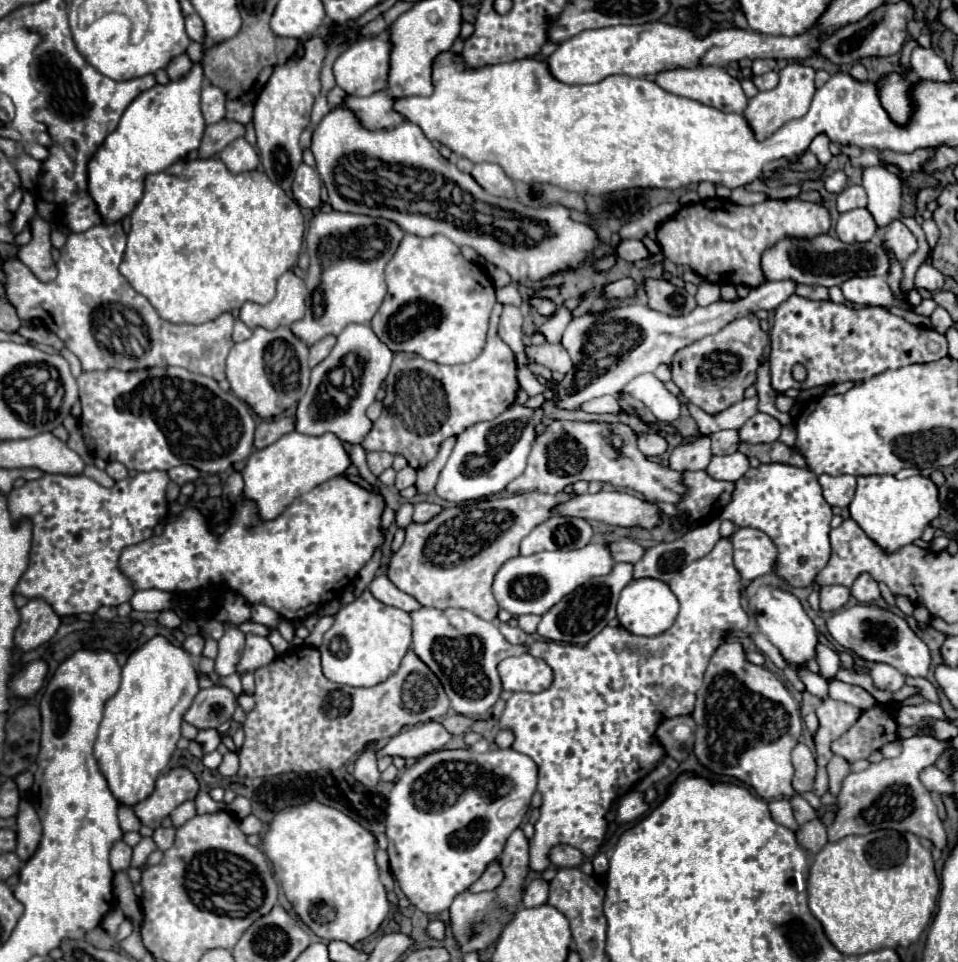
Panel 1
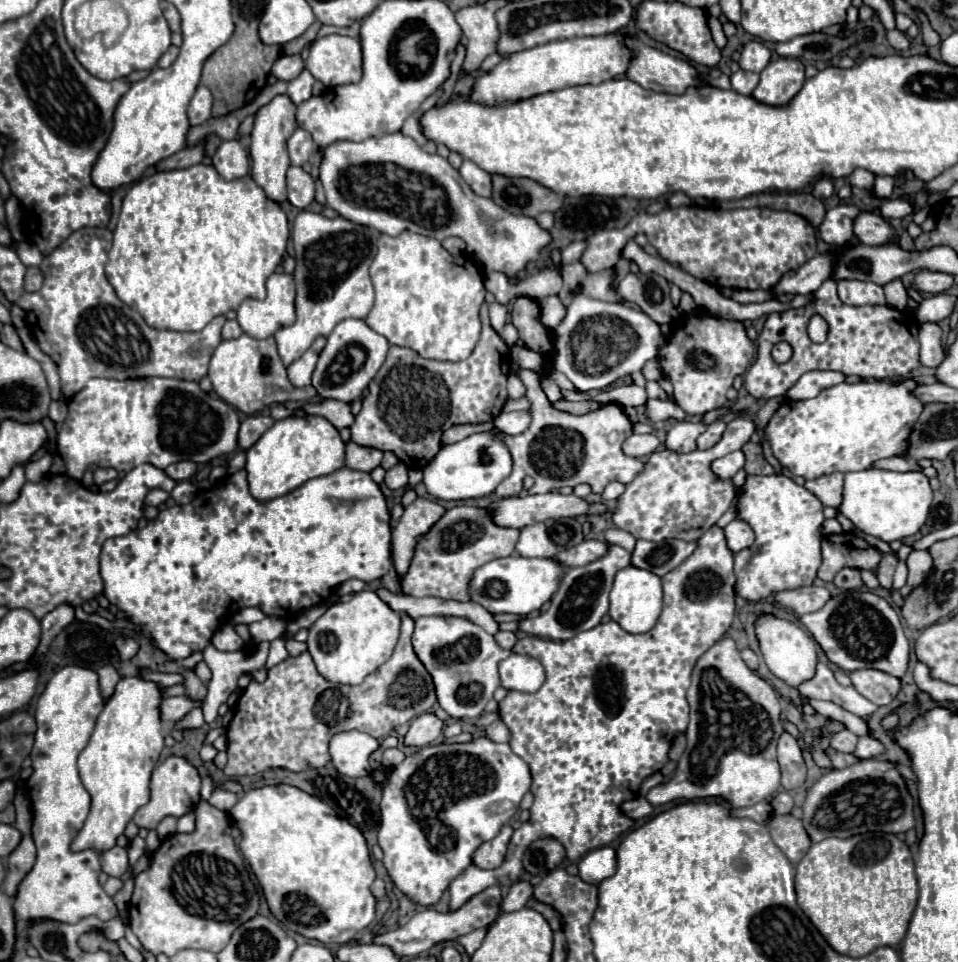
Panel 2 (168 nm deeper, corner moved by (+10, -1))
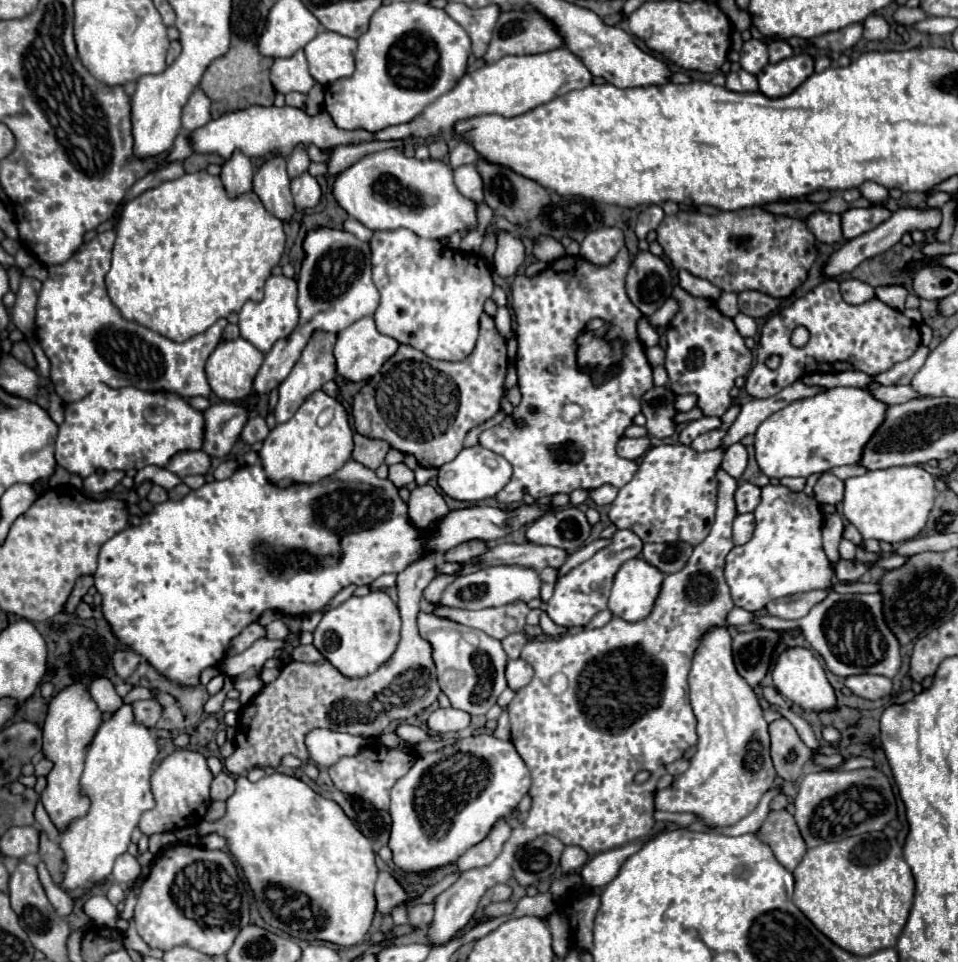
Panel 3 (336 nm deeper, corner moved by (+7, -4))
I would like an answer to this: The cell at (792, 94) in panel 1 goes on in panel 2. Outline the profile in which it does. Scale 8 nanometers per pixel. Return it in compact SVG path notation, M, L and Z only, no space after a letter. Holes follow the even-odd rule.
M778 58L760 72L760 84L752 96L764 104L782 106L798 94L798 88L802 88L802 84L804 64L798 58Z

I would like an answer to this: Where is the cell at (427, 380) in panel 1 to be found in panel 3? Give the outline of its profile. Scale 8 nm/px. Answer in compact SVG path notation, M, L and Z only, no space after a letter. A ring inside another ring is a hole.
M483 313L477 345L463 361L435 361L409 345L399 345L397 353L355 395L355 431L369 439L387 441L405 455L413 455L421 467L437 469L457 457L467 431L485 423L501 409L505 375L505 337L497 331L495 321Z

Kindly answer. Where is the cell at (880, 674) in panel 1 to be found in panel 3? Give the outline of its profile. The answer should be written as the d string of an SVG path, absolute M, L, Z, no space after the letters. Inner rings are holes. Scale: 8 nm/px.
M853 675L845 679L845 687L849 687L855 695L863 699L877 701L891 695L893 681L883 675Z

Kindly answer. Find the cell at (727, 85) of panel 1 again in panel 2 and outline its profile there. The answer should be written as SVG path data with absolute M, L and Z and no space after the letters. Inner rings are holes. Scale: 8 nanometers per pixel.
M624 36L622 40L630 50L630 64L626 78L640 84L646 90L682 94L686 86L702 84L696 78L696 70L682 58L664 54L656 48L642 44L638 38Z

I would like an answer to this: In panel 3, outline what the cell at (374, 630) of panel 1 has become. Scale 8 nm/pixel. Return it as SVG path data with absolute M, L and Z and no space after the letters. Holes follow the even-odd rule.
M371 591L365 597L349 597L337 609L323 615L313 631L317 651L345 677L361 679L375 673L397 649L401 617L397 605L385 591Z

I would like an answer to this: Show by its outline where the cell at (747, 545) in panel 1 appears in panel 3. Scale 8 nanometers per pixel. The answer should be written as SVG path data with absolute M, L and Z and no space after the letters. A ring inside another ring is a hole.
M743 513L737 515L733 521L733 543L735 545L745 545L755 531L755 519L753 513Z

